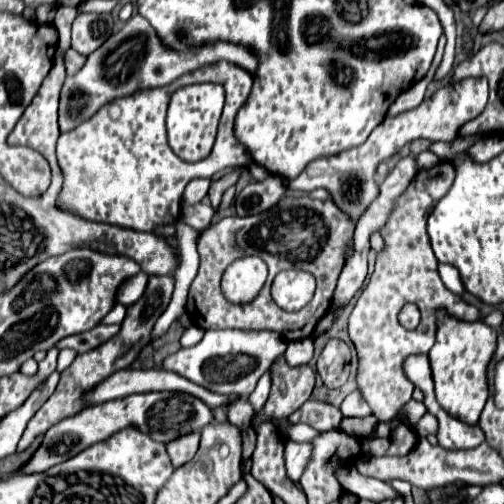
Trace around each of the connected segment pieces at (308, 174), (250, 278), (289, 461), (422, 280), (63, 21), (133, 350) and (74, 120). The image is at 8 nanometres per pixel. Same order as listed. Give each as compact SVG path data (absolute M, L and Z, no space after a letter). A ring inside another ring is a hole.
M463 78L459 82L447 82L445 86L441 86L431 98L423 100L421 106L403 112L401 116L387 116L373 132L371 136L359 146L359 148L351 148L345 152L339 152L337 156L329 156L329 158L319 158L313 160L295 180L287 182L287 188L291 190L301 190L301 192L311 192L317 188L325 188L331 192L331 200L337 204L337 208L341 208L353 222L357 220L357 216L361 216L361 212L371 204L367 202L363 196L367 196L367 186L371 182L371 198L377 196L379 186L375 182L375 170L377 164L391 158L393 154L397 154L407 142L413 142L417 138L425 138L429 142L449 142L457 136L457 130L479 116L479 112L485 108L487 104L487 80L485 78ZM349 180L357 180L359 182L359 194L355 198L351 198L345 190L345 184Z
M257 256L235 260L221 278L221 292L233 304L249 304L261 292L267 278L267 264Z
M287 442L285 444L285 470L289 480L293 480L297 484L307 460L311 456L311 446L309 444L297 444L297 442Z
M449 160L439 162L431 170L417 172L381 230L385 252L377 254L375 272L349 316L349 336L359 354L359 390L369 404L381 404L381 412L399 412L411 400L413 384L403 374L401 364L409 354L429 352L435 338L435 308L449 308L449 314L467 322L481 318L479 308L467 304L461 296L443 286L437 272L437 258L427 236L427 218L435 204L449 192L453 178L455 166ZM407 302L417 304L421 310L421 324L415 330L405 330L397 320L399 310Z
M59 6L53 26L59 32L59 52L65 52L69 48L69 38L71 38L71 22L77 16L77 8L71 6Z
M149 276L149 284L147 284L147 290L141 296L141 300L137 300L133 306L127 308L127 316L125 316L125 320L121 324L119 334L113 336L111 340L107 340L105 344L101 344L99 348L95 348L95 350L91 350L87 354L79 354L73 360L73 364L61 374L61 382L59 382L57 390L53 392L53 396L47 400L47 404L41 406L41 410L27 424L27 428L23 432L23 438L21 438L19 446L17 446L17 452L25 450L33 442L33 438L37 434L47 432L59 420L77 414L83 408L83 404L81 404L81 394L83 392L91 390L97 382L105 380L113 372L117 372L121 368L127 368L135 360L135 356L141 352L141 348L149 344L149 340L151 340L151 328L157 322L157 318L165 312L169 300L171 300L171 294L173 294L173 286L175 286L175 278L173 276Z
M139 14L129 18L125 22L125 28L115 32L99 50L91 52L81 66L81 70L75 76L67 76L65 84L61 88L61 100L59 100L59 128L61 132L67 132L75 128L77 124L85 122L89 116L93 116L103 104L129 96L139 88L159 88L175 78L179 78L185 72L193 72L199 66L227 60L231 64L241 66L249 74L257 70L257 56L249 52L249 48L241 48L237 44L229 42L217 42L217 44L205 44L205 48L189 48L189 50L173 50L167 44L161 44L161 38L153 32L153 26Z

